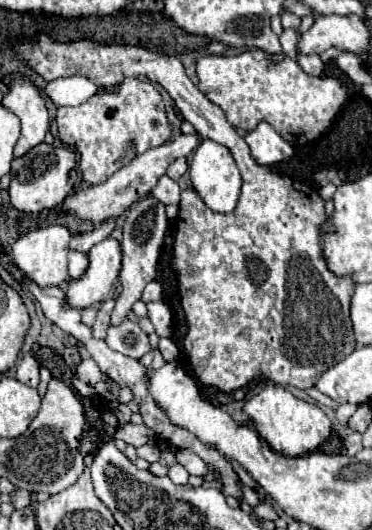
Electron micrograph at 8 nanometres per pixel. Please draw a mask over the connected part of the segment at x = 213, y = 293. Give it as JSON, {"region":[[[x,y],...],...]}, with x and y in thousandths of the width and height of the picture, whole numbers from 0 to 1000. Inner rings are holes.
{"region":[[[126,66],[105,74],[51,81],[51,108],[73,115],[116,149],[142,153],[153,145],[228,142],[266,164],[325,157],[336,145],[414,142],[414,157],[441,164],[452,145],[470,168],[452,174],[492,225],[503,225],[540,262],[567,262],[616,277],[642,323],[653,323],[653,357],[642,383],[621,406],[573,402],[519,357],[487,364],[476,440],[465,458],[460,504],[476,515],[487,575],[503,602],[503,632],[492,640],[497,666],[530,715],[551,726],[573,726],[605,742],[659,730],[675,715],[707,711],[745,726],[788,726],[804,734],[847,730],[863,704],[895,685],[911,685],[954,658],[954,632],[938,602],[938,568],[954,534],[944,523],[901,523],[863,481],[858,428],[874,417],[874,379],[836,353],[788,342],[772,330],[734,326],[712,311],[691,311],[669,292],[669,277],[648,251],[610,228],[605,209],[567,194],[530,160],[497,142],[492,119],[476,108],[433,104],[390,89],[347,85],[266,85],[255,77],[148,81]]]}

